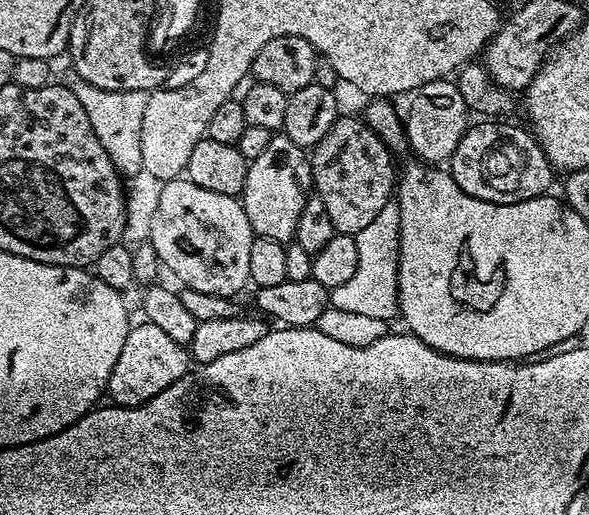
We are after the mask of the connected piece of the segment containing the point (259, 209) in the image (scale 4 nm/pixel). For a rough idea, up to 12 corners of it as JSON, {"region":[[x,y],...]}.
{"region":[[274,134],[239,197],[253,235],[297,235],[311,195],[306,149]]}

